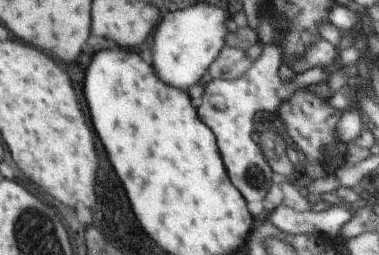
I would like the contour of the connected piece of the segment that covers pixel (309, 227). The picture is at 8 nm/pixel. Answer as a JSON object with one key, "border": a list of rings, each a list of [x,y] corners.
{"border":[[[283,203],[272,208],[276,209],[274,214],[271,214],[269,222],[273,226],[277,226],[279,230],[289,232],[289,234],[328,234],[331,238],[335,238],[335,236],[339,236],[343,224],[349,218],[353,218],[353,207],[344,205],[332,205],[321,212],[313,212],[311,210],[297,212],[297,210],[293,210],[293,208],[289,208],[289,206],[285,206]]]}

